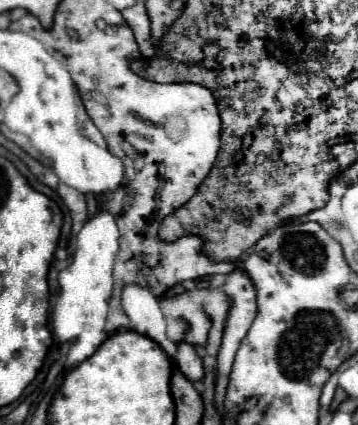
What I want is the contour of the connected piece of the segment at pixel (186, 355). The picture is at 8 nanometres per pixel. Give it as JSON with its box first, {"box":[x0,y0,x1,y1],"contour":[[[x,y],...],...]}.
{"box":[175,342,203,380],"contour":[[[179,342],[175,362],[177,362],[179,370],[183,370],[183,374],[187,374],[187,378],[191,378],[191,380],[203,378],[203,362],[193,344]]]}

